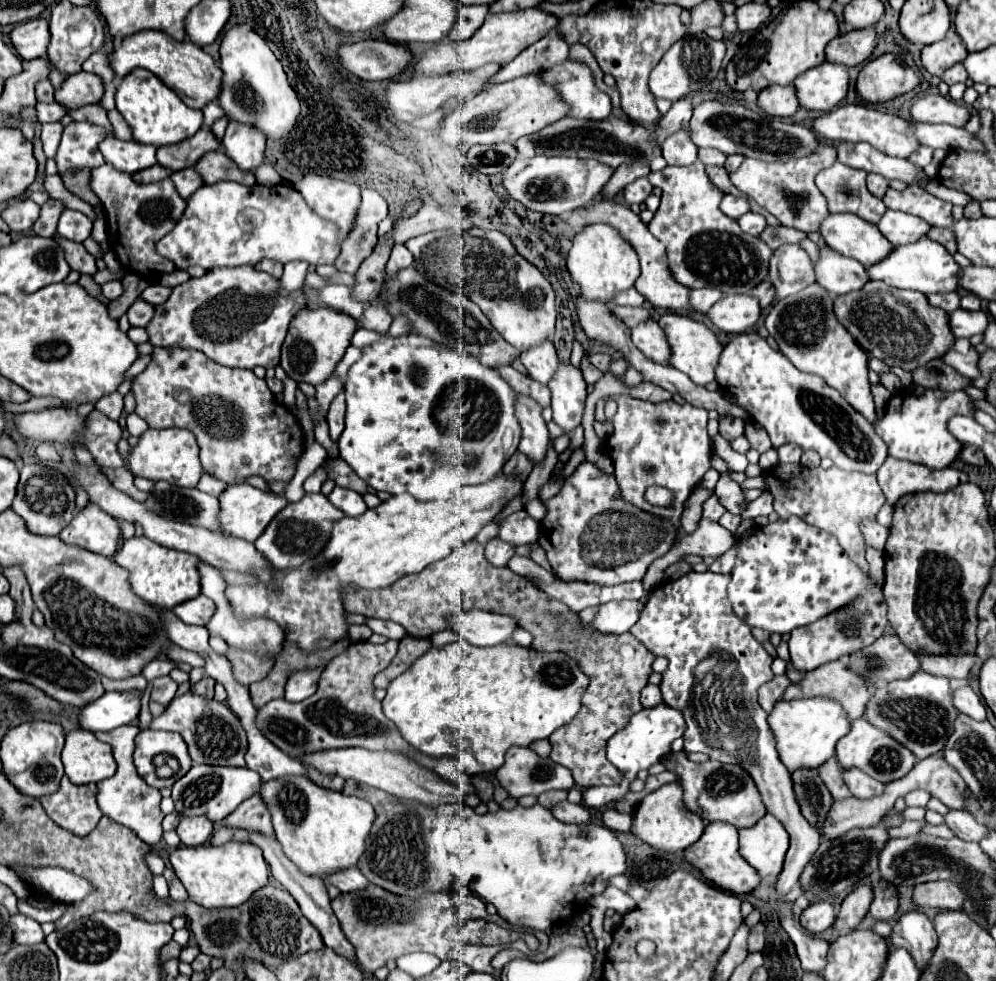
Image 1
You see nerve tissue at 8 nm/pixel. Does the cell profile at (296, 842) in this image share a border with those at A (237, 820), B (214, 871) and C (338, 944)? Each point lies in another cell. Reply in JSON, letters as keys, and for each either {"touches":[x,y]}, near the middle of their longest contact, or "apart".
{"A":{"touches":[269,811]},"B":"apart","C":{"touches":[293,862]}}

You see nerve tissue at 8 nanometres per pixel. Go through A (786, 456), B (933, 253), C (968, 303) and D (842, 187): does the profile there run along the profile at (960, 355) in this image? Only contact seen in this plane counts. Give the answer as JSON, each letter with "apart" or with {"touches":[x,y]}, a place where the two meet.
{"A":"apart","B":"apart","C":"apart","D":"apart"}

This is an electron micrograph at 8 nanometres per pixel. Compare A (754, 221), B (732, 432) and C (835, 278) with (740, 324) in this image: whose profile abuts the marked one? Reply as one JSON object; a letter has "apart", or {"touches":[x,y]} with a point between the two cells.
{"A":"apart","B":"apart","C":"apart"}

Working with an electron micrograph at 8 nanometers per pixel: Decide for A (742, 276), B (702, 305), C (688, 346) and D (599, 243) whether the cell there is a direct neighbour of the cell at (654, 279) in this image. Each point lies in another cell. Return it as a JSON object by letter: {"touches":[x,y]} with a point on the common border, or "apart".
{"A":{"touches":[666,258]},"B":{"touches":[688,301]},"C":{"touches":[677,311]},"D":{"touches":[623,241]}}

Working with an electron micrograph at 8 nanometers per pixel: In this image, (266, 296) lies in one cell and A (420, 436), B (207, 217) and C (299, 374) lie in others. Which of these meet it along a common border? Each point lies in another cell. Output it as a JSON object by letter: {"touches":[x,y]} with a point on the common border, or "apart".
{"A":"apart","B":{"touches":[230,266]},"C":{"touches":[286,333]}}

